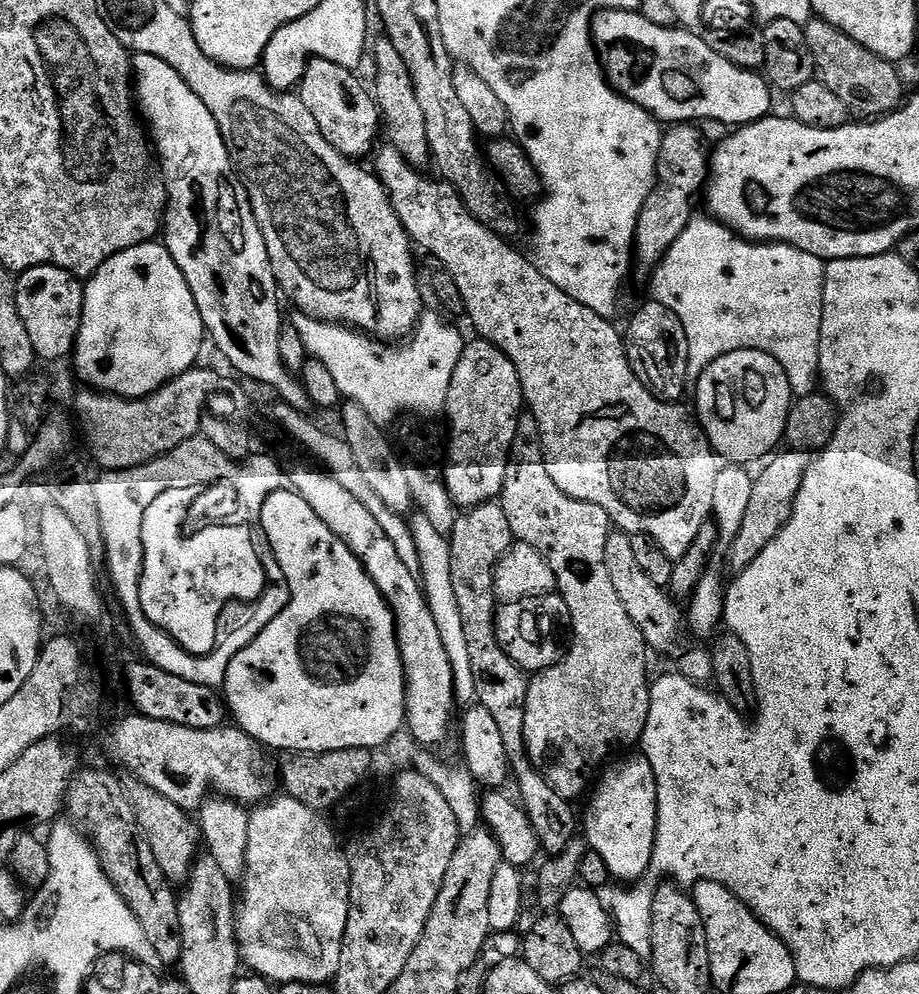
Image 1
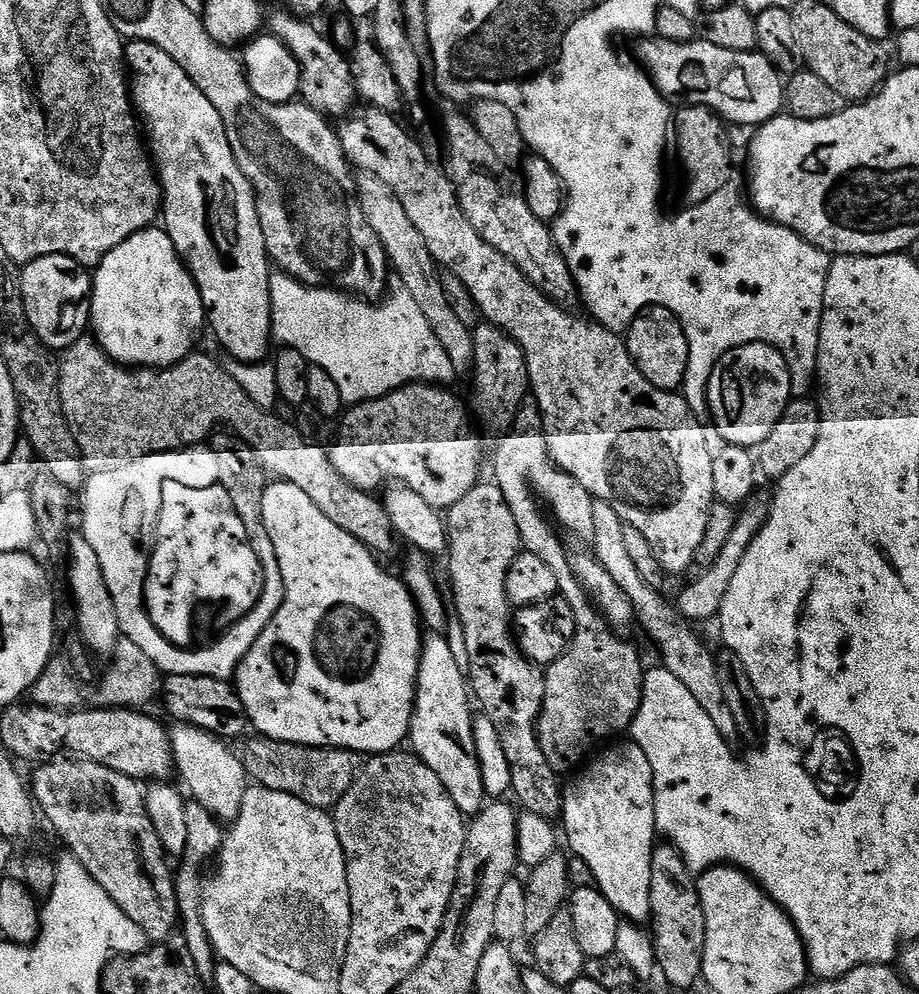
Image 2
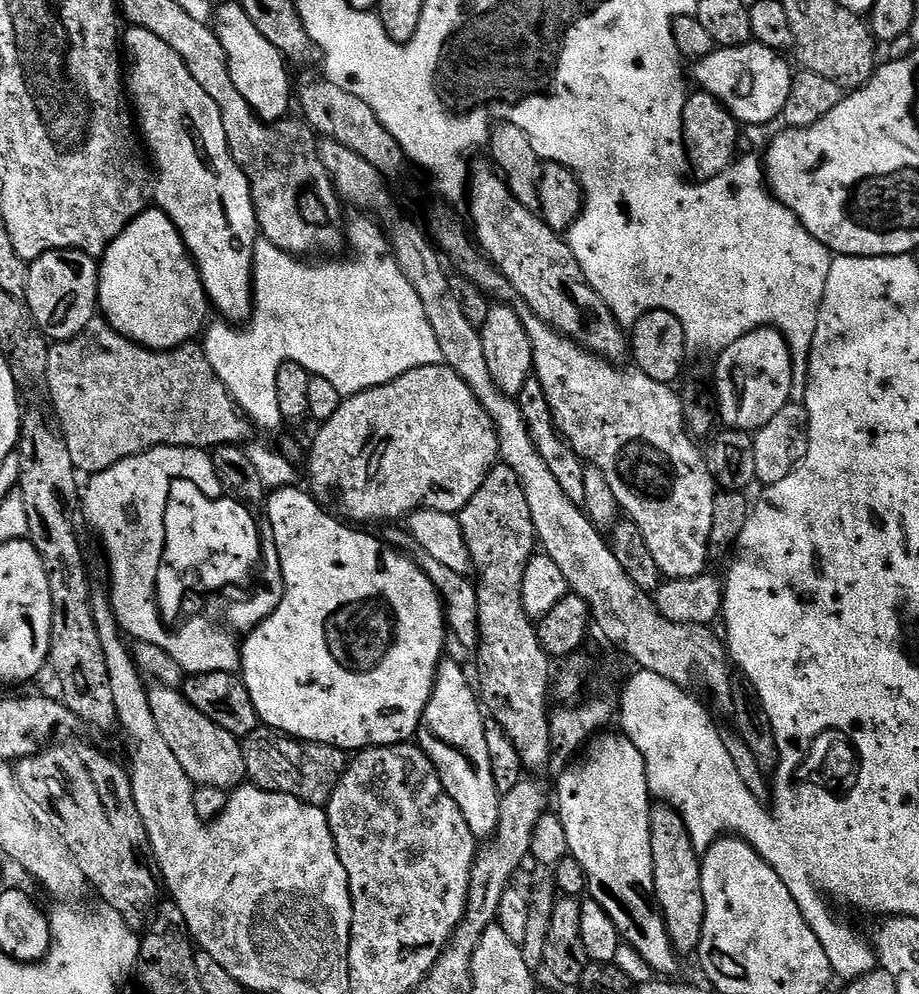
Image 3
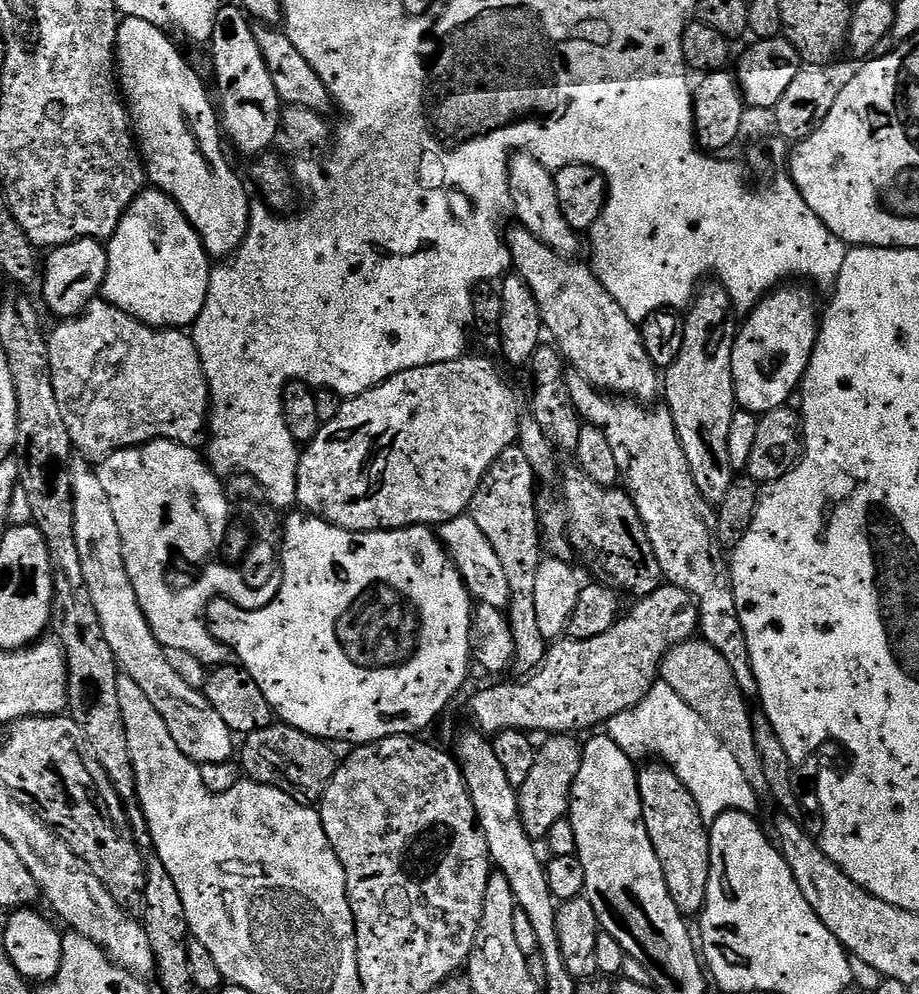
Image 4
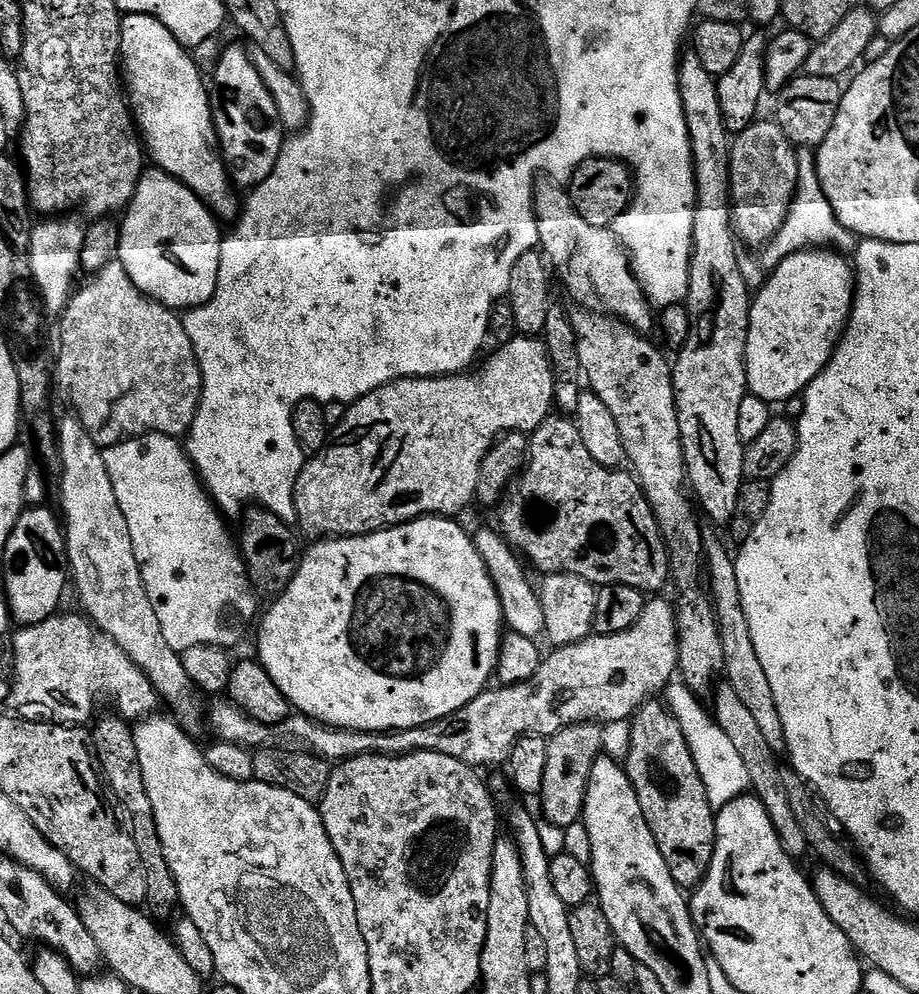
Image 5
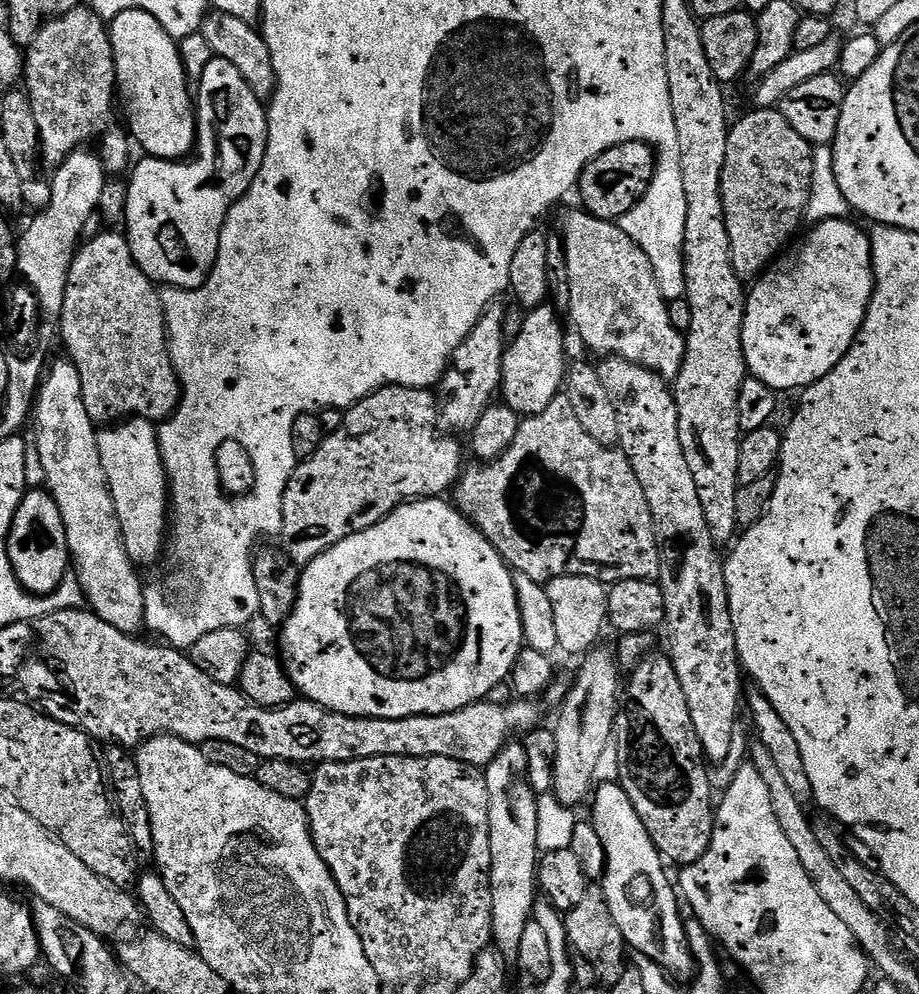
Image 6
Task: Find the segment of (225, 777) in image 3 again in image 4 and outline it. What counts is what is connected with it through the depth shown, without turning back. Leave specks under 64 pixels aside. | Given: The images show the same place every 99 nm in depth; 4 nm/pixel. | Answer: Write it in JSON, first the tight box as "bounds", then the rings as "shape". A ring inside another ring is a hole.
{"bounds":[72,458,237,764],"shape":[[[76,458],[72,461],[72,493],[74,494],[74,538],[78,538],[78,558],[82,558],[82,574],[86,577],[86,586],[94,598],[94,607],[98,609],[98,622],[102,622],[102,634],[106,634],[106,642],[110,642],[110,650],[114,654],[117,665],[123,675],[134,678],[142,690],[146,690],[146,698],[162,714],[162,722],[166,722],[166,730],[170,730],[170,738],[178,745],[178,750],[186,754],[196,764],[210,762],[226,762],[232,760],[237,751],[237,741],[222,722],[218,710],[210,706],[203,691],[188,685],[170,666],[164,645],[154,638],[154,630],[146,622],[146,614],[142,614],[142,606],[138,606],[138,594],[134,594],[134,586],[130,582],[130,574],[126,574],[126,562],[122,554],[122,534],[118,534],[118,522],[114,522],[114,510],[110,510],[110,498],[106,498],[106,489],[102,487],[99,471],[89,461]]]}

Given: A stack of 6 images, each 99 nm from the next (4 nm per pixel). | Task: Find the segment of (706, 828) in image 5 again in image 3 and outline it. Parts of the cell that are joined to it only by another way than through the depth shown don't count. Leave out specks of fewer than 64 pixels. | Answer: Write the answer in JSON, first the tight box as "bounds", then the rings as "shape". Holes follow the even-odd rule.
{"bounds":[652,806,704,953],"shape":[[[656,806],[652,810],[652,857],[654,886],[660,909],[664,912],[672,947],[677,953],[695,953],[704,930],[704,895],[702,894],[701,853],[696,853],[689,821],[683,820],[675,808]]]}

